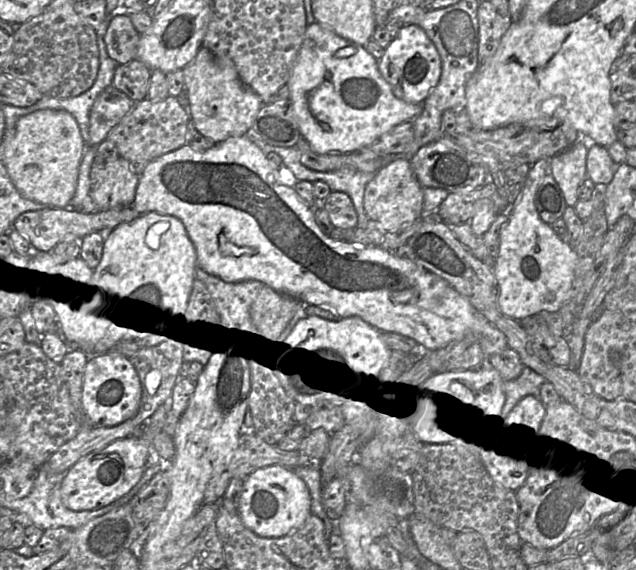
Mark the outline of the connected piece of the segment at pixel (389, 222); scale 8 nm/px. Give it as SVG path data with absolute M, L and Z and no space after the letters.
M398 157L377 171L370 180L364 191L364 209L370 220L377 222L383 231L395 231L402 225L411 223L420 218L423 214L423 186L417 180L411 164L411 157Z

